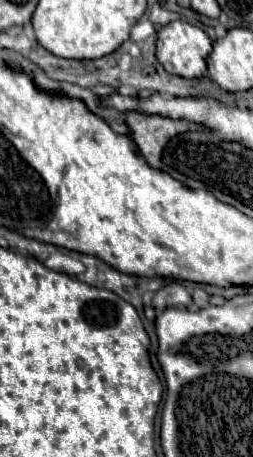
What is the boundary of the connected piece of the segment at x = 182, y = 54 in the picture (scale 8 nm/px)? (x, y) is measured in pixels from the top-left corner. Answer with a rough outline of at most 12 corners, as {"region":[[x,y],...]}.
{"region":[[186,21],[158,31],[168,73],[204,77],[212,39]]}

